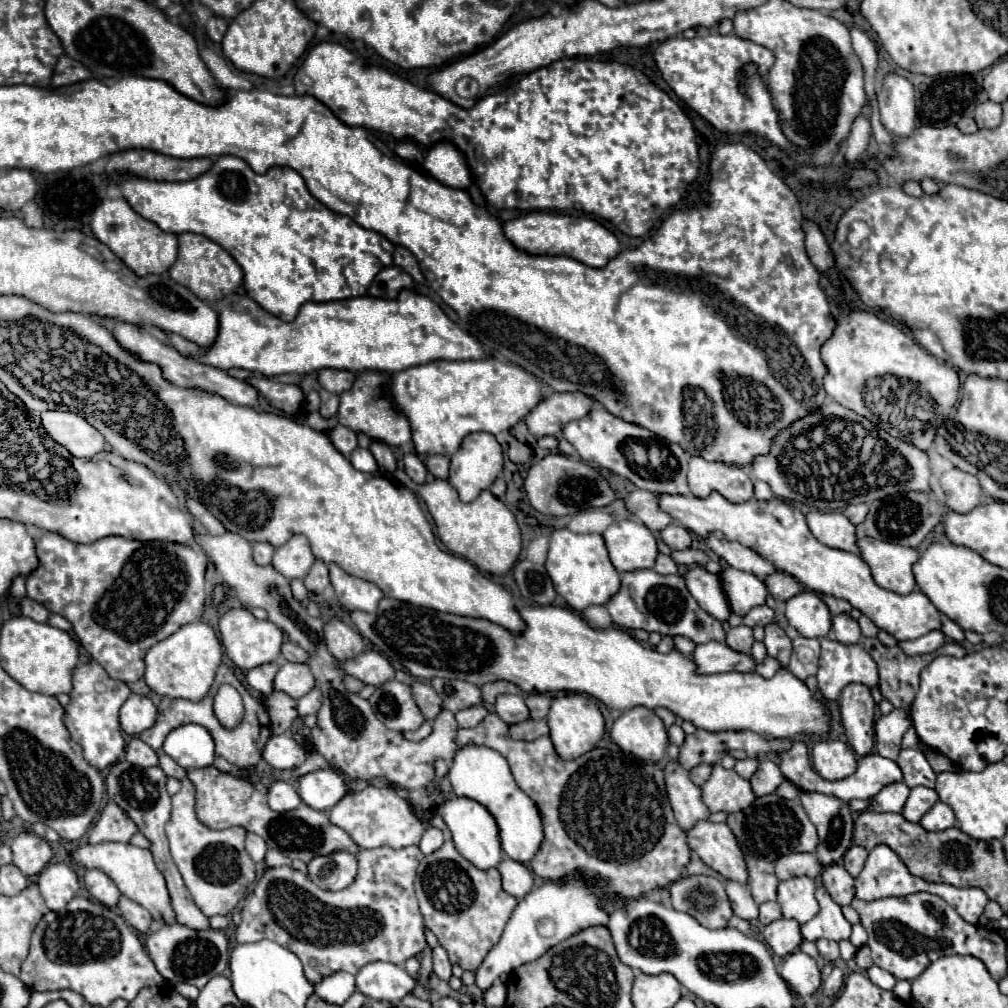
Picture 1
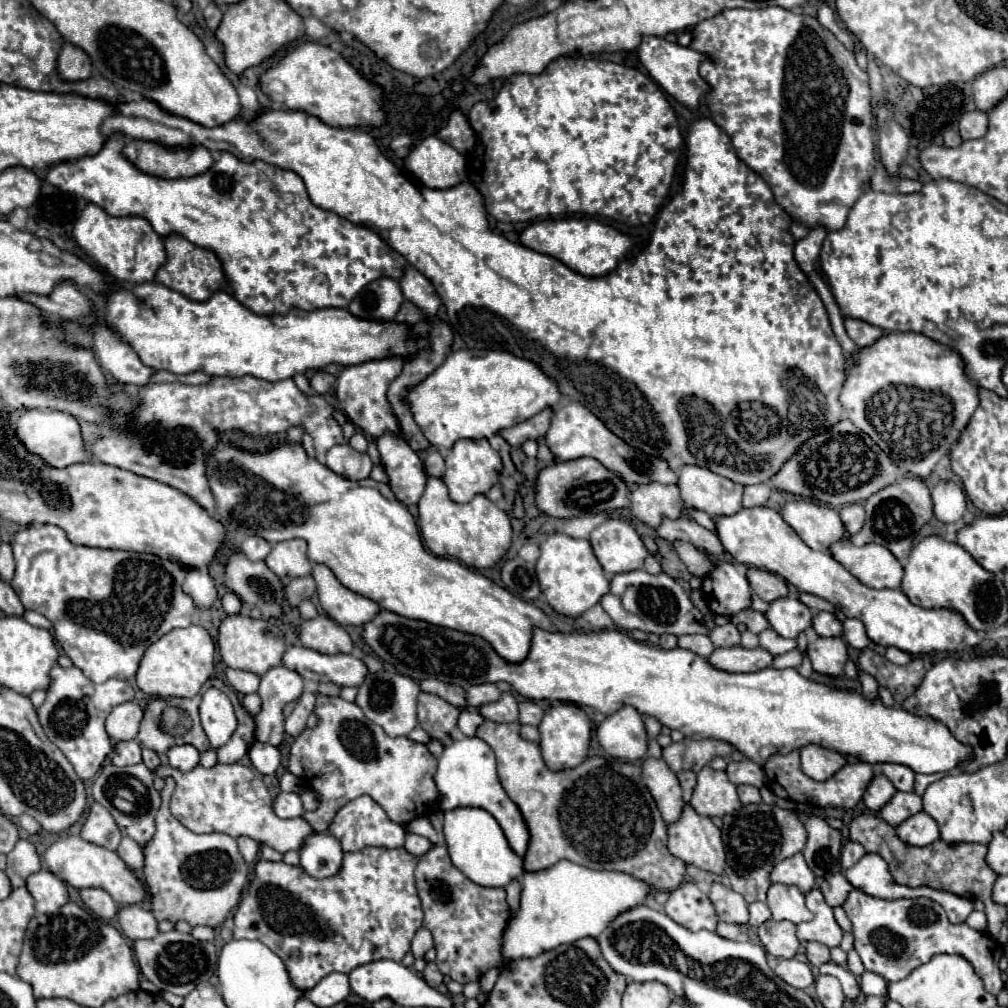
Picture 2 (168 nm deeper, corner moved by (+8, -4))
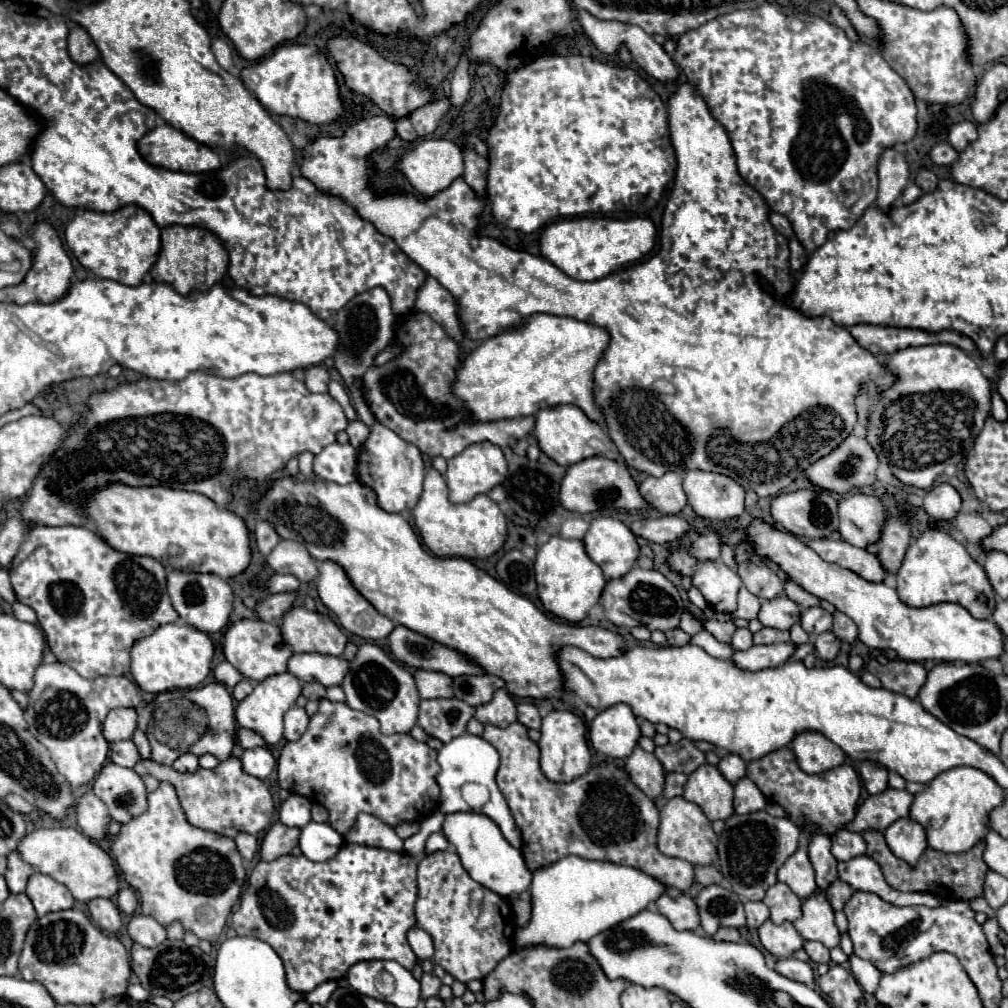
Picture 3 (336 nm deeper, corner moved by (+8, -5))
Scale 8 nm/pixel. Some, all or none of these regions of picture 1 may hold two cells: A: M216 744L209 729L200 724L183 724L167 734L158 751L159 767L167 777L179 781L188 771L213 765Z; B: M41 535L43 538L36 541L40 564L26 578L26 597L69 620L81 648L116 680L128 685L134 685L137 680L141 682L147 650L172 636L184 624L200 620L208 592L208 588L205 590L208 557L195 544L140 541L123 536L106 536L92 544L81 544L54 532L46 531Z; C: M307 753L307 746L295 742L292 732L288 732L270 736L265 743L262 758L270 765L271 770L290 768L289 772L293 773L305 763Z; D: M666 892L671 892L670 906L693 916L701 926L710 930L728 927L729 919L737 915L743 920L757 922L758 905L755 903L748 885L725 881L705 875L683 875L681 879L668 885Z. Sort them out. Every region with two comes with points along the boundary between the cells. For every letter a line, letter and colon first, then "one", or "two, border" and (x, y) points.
A: two, border (160, 751), (172, 757), (187, 771)
B: one
C: one
D: two, border (725, 882), (725, 892), (734, 914)

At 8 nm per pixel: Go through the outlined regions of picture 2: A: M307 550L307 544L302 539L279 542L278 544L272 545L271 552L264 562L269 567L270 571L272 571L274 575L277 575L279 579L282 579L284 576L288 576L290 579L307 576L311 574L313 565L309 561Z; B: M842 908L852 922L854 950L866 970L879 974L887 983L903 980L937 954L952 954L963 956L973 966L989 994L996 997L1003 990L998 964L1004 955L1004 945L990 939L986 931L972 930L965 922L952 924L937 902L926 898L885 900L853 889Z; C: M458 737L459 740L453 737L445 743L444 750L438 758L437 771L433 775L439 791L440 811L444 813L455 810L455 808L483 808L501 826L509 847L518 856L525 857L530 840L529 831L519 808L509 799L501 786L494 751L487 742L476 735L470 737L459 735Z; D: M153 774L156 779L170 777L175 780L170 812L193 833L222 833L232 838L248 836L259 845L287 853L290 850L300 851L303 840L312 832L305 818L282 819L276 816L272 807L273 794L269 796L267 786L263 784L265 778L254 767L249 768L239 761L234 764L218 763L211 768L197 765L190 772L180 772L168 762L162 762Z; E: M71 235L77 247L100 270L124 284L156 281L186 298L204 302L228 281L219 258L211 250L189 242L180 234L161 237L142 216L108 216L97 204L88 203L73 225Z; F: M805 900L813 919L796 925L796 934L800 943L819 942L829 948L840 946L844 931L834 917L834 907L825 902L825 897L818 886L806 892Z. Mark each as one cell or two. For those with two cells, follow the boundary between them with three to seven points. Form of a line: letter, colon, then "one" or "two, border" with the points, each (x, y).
A: one
B: one
C: one
D: one
E: two, border (163, 237), (165, 260), (156, 270), (154, 280)
F: one

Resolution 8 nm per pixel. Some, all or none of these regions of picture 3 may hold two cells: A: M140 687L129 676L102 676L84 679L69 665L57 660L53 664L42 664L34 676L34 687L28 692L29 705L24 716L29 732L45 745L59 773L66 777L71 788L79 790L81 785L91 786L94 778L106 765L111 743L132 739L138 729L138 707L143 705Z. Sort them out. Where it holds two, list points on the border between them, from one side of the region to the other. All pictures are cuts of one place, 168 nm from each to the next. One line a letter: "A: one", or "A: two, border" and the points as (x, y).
A: two, border (136, 709), (130, 706), (117, 707), (106, 715), (102, 722), (102, 735), (110, 743)

